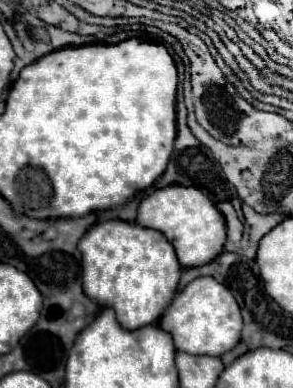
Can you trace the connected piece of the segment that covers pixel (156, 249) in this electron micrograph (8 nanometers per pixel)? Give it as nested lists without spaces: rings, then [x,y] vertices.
[[[106,220],[92,226],[78,244],[82,252],[82,286],[88,298],[100,306],[110,306],[124,328],[140,328],[146,324],[156,324],[164,308],[172,302],[180,280],[180,262],[172,244],[152,228],[142,228],[136,222],[126,220]]]

